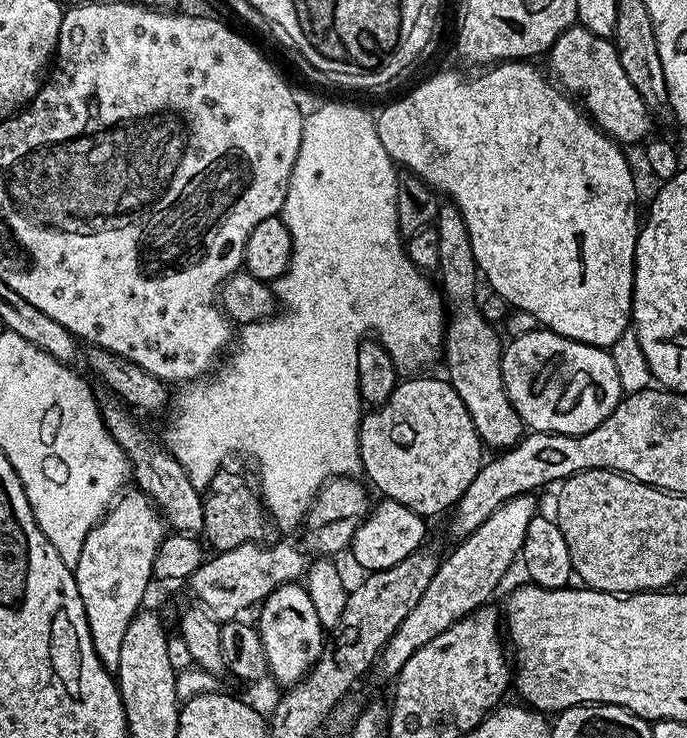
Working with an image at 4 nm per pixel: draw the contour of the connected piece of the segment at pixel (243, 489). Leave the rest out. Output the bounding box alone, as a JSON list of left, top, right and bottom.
[202,470,278,552]

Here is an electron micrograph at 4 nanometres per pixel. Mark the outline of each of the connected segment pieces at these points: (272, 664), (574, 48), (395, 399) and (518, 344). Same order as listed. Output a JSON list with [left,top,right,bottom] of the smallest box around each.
[[258,582,326,686],[546,26,653,146],[360,374,482,518],[500,330,622,436]]

